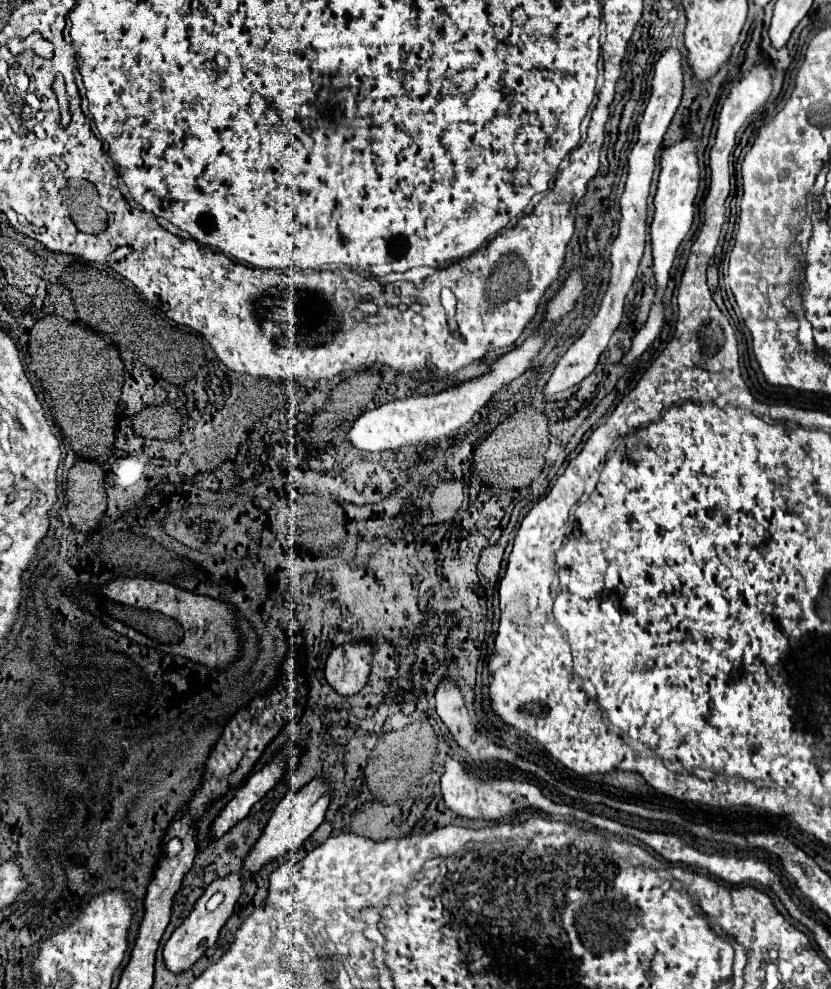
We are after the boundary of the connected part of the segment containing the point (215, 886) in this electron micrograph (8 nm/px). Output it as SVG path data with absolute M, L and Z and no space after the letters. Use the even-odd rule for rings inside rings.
M228 874L228 876L224 876L224 878L216 878L216 880L204 890L204 894L196 900L196 904L194 904L192 912L188 914L188 918L174 930L174 934L170 936L168 944L164 946L164 960L166 960L166 966L168 966L172 972L184 972L184 970L188 970L188 968L206 952L206 948L210 948L210 946L216 942L220 928L222 928L222 926L226 924L226 920L232 916L234 904L236 904L236 900L240 898L240 894L242 894L242 878L240 878L240 874ZM216 890L222 890L226 898L224 898L224 902L222 902L220 908L216 908L214 912L210 912L210 910L206 910L206 902L210 900L210 896L212 896Z

